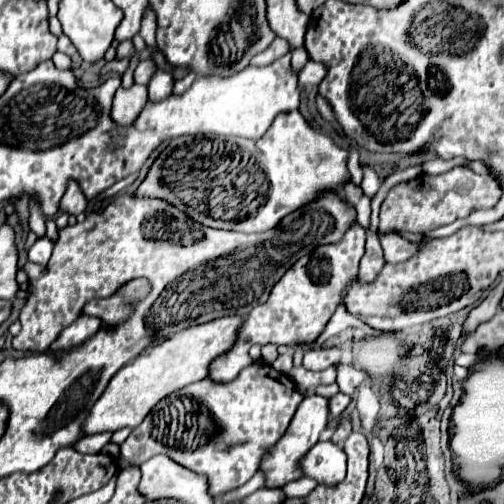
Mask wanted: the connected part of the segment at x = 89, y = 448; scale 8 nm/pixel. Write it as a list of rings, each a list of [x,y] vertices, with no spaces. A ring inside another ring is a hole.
[[[109,432],[95,434],[95,436],[85,436],[81,442],[77,442],[75,450],[77,450],[77,452],[83,452],[83,454],[91,454],[91,452],[95,454],[95,452],[99,452],[99,450],[109,442],[109,438],[111,438]]]

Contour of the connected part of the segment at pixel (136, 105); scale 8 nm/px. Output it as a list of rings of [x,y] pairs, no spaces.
[[[135,84],[131,88],[119,88],[113,98],[113,110],[111,118],[119,126],[131,126],[131,122],[141,112],[141,106],[147,98],[147,86]]]

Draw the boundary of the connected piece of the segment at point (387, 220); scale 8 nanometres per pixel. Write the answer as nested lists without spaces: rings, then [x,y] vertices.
[[[455,166],[445,174],[427,176],[421,174],[409,182],[401,182],[389,190],[385,202],[381,204],[381,220],[379,220],[379,234],[387,232],[427,232],[439,228],[443,224],[451,224],[459,218],[467,218],[473,210],[491,208],[499,202],[501,188],[489,176],[481,176],[471,172],[469,168]]]

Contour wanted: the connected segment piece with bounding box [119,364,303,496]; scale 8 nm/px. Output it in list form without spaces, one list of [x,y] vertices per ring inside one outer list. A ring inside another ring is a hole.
[[[251,364],[243,368],[239,376],[227,384],[219,384],[209,378],[193,382],[183,390],[177,390],[165,396],[161,402],[157,402],[149,416],[145,416],[145,420],[135,430],[131,430],[129,438],[119,446],[119,456],[123,462],[131,466],[141,466],[141,462],[149,460],[149,456],[167,454],[169,458],[173,458],[173,462],[193,472],[205,474],[209,478],[209,492],[213,496],[219,496],[243,486],[257,472],[263,454],[285,434],[293,418],[293,410],[297,410],[301,398],[303,396],[297,392],[295,384],[269,364]],[[167,410],[177,410],[177,416],[171,418]]]

